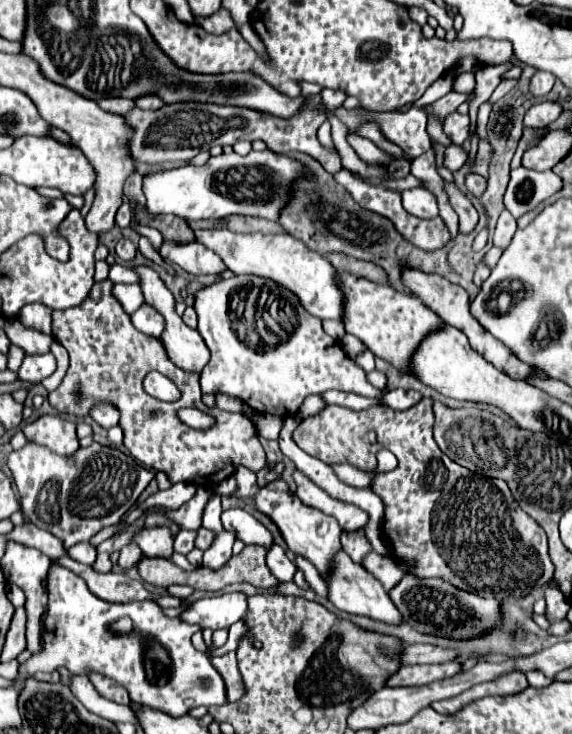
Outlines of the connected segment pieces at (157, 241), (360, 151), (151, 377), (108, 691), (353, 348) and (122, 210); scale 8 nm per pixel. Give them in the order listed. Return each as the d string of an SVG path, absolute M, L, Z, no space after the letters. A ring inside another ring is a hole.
M135 225L133 229L135 229L135 231L139 233L139 235L145 235L145 237L148 237L148 239L153 244L155 250L159 252L159 247L161 246L163 237L160 232L157 231L157 229L153 227L145 227L145 225Z
M349 133L346 139L359 158L368 164L377 163L387 165L393 160L390 154L378 148L369 139L358 136L355 133Z
M157 371L149 372L146 375L143 380L143 388L149 395L164 402L175 402L181 397L175 384Z
M89 673L89 681L93 683L93 687L97 689L97 693L101 697L105 697L109 701L115 701L115 703L123 703L123 705L131 703L129 693L121 683L113 681L113 679L109 679L109 677L101 675L101 673Z
M345 335L343 341L341 341L341 347L345 349L345 353L351 358L358 355L359 351L365 349L365 345L361 341L357 341L357 337L353 337L353 335Z
M123 203L121 207L119 207L119 211L117 211L117 225L121 227L121 229L125 229L125 227L131 227L131 221L133 221L133 217L131 217L131 207L129 207L129 203Z

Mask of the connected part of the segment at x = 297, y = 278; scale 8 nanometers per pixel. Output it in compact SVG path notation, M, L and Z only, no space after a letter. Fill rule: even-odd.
M199 229L195 231L195 239L203 243L207 249L215 251L229 271L269 277L277 281L279 285L285 285L285 289L293 291L299 297L301 305L315 317L341 321L343 293L337 289L335 269L325 257L321 257L319 253L313 253L311 249L305 249L305 245L301 245L301 241L293 239L291 235L233 233L229 229Z

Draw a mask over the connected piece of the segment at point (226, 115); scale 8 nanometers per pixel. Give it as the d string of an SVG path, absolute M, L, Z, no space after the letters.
M313 95L313 103L309 107L303 107L297 115L289 117L289 119L283 119L283 117L275 117L271 113L259 113L255 109L247 109L247 107L233 107L233 105L213 105L213 103L193 103L193 101L187 101L187 103L171 103L171 105L163 105L161 109L155 109L155 111L143 111L139 107L133 107L127 115L123 115L127 127L131 127L131 139L127 143L131 155L139 161L145 161L145 163L163 163L163 161L175 161L175 157L179 155L179 159L191 159L195 157L193 153L201 153L201 151L207 151L211 145L233 145L235 141L239 141L241 137L243 139L249 139L249 141L255 141L255 139L261 139L265 141L267 149L273 151L273 153L289 153L289 151L303 151L307 155L311 155L313 159L317 159L326 171L331 174L335 174L339 171L343 165L341 165L341 155L337 149L329 149L329 147L323 147L319 143L317 138L317 131L319 125L327 119L323 115L321 107L321 95Z

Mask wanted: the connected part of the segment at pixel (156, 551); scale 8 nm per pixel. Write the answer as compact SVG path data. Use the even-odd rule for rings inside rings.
M167 525L139 529L133 535L133 543L137 543L141 547L145 557L169 559L173 555L173 535Z

